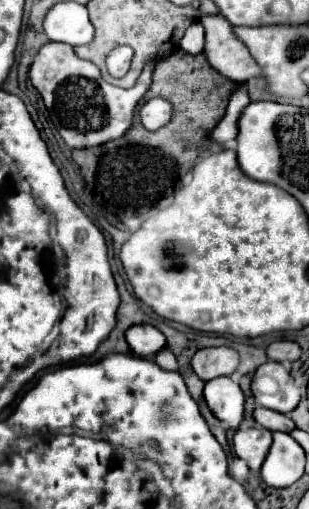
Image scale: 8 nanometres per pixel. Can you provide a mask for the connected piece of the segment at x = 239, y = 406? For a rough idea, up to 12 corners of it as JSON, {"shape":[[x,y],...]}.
{"shape":[[228,376],[208,380],[204,398],[230,430],[244,418],[244,394]]}

